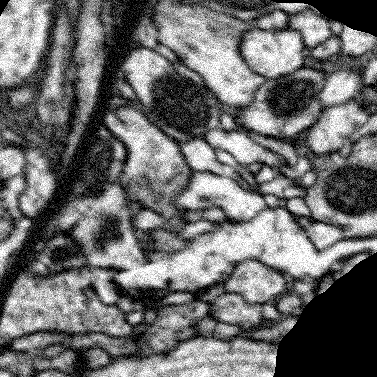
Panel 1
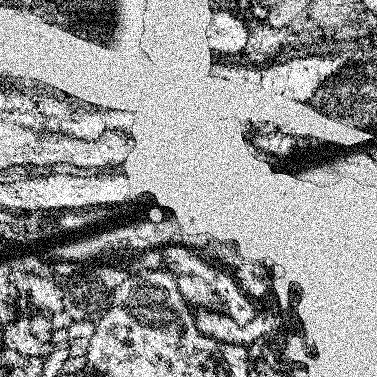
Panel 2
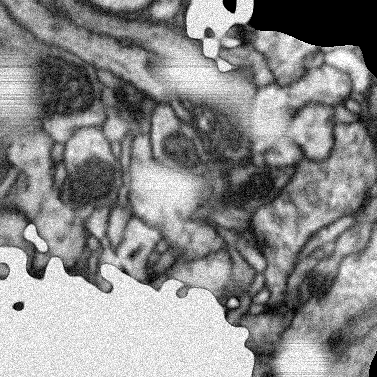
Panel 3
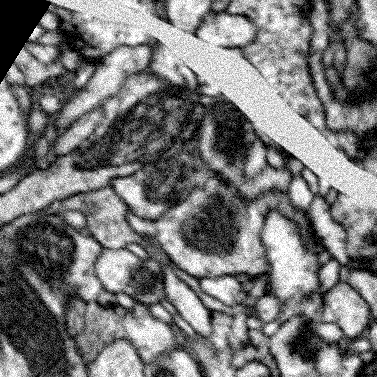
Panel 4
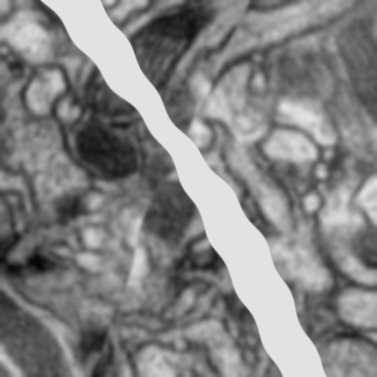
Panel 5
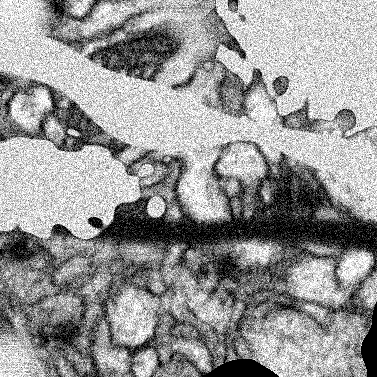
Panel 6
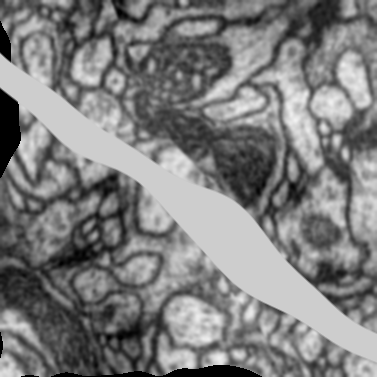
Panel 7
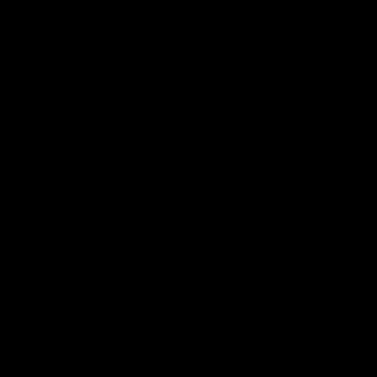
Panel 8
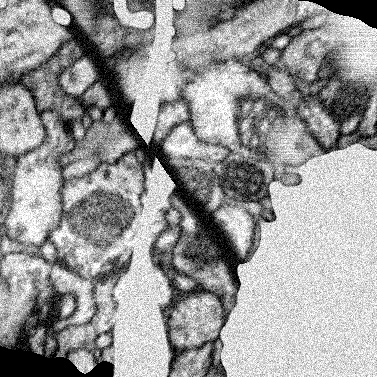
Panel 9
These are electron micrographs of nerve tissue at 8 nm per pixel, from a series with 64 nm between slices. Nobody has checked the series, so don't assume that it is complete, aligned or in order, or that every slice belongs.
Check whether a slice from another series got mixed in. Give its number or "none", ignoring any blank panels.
2

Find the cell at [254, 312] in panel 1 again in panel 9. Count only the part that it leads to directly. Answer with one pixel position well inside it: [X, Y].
[191, 366]

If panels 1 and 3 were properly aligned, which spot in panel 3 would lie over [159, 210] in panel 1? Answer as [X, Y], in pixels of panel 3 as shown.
[180, 216]

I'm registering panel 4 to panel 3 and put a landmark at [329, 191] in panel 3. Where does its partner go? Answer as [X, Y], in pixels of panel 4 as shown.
[281, 30]

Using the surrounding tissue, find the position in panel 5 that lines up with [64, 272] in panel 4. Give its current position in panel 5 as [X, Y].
[322, 103]

